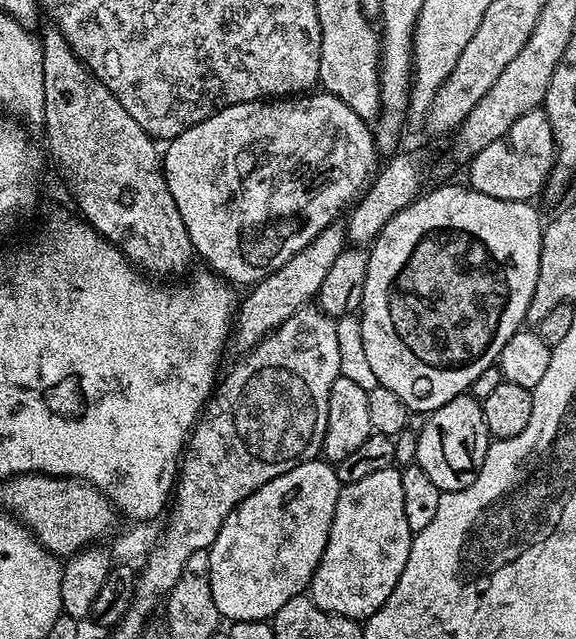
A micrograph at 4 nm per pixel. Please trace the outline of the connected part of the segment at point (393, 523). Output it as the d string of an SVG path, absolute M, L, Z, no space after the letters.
M397 467L376 470L376 474L368 474L368 478L360 478L360 482L342 485L340 498L336 498L336 514L332 518L332 530L328 534L328 544L324 546L324 554L310 579L308 589L310 599L316 602L316 606L320 606L320 610L328 610L332 614L343 616L349 620L359 622L369 620L372 614L376 614L376 610L380 610L380 606L384 606L384 602L388 602L392 590L396 590L396 582L400 582L400 574L404 574L404 566L408 563L411 539L412 533L408 526L408 517L404 514L404 482L402 481L401 471Z

